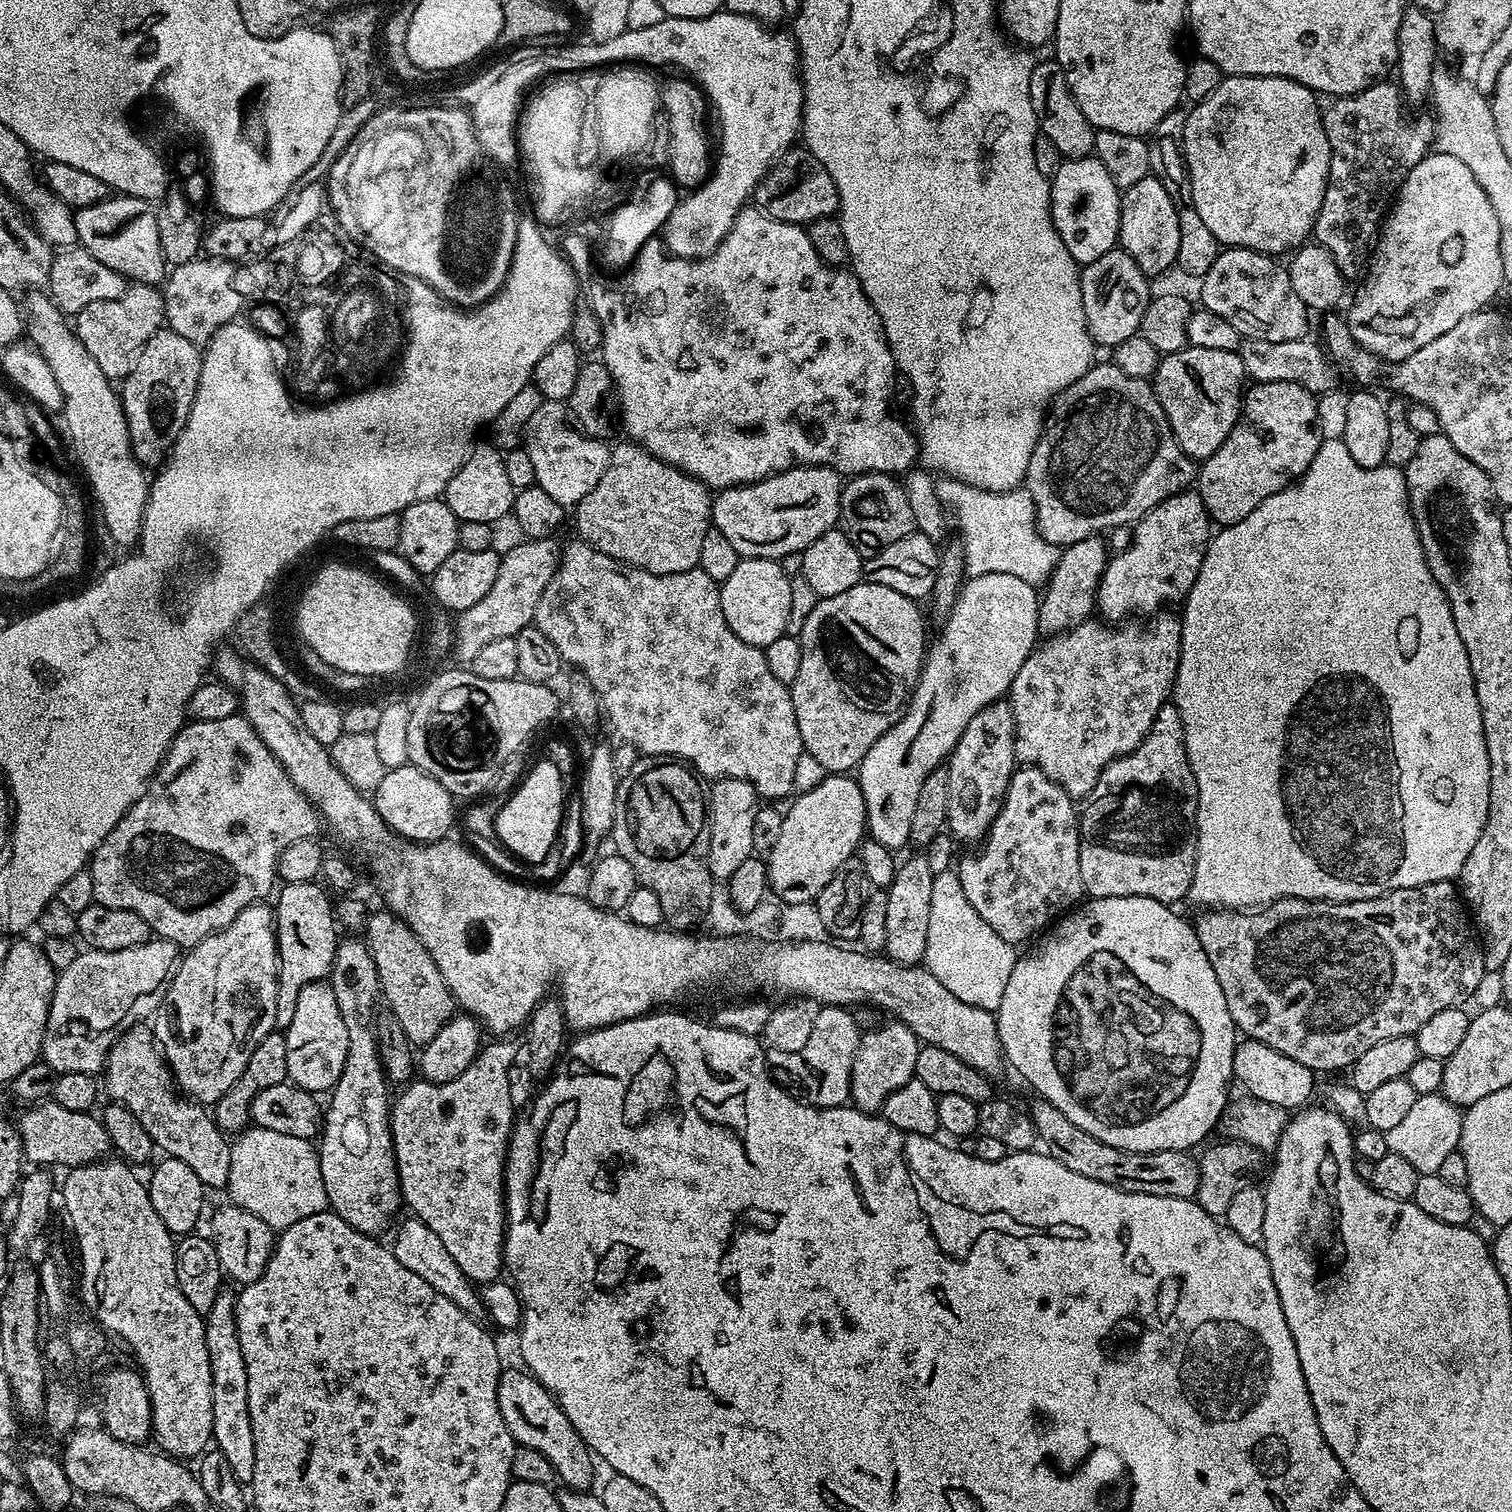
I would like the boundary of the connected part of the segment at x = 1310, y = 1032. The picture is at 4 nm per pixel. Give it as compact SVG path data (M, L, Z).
M1443 880L1417 888L1399 888L1365 900L1303 900L1284 896L1273 900L1263 910L1210 910L1201 918L1200 924L1195 925L1195 929L1198 942L1202 942L1202 950L1206 950L1206 958L1210 958L1210 966L1214 966L1218 986L1222 986L1222 994L1226 994L1226 1006L1237 1029L1243 1035L1245 1032L1249 1041L1271 1048L1308 1067L1313 1073L1321 1074L1336 1072L1339 1068L1351 1069L1353 1062L1377 1042L1412 1036L1420 1029L1422 1022L1438 1014L1438 1010L1457 1007L1467 992L1479 986L1480 979L1486 975L1484 954L1477 937L1476 940L1472 937L1467 914L1469 916L1457 885L1451 880Z

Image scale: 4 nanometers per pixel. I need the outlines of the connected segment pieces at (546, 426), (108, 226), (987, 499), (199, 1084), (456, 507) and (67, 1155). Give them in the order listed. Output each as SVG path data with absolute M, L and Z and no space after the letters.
M544 400L538 406L535 414L531 416L530 426L526 426L522 441L522 452L533 466L533 472L536 475L535 487L544 490L550 498L554 498L554 502L565 506L575 506L582 498L586 498L586 494L590 494L590 490L594 490L594 486L598 486L598 478L602 478L602 474L608 469L610 448L604 443L603 439L589 436L572 419L567 403L559 400Z
M112 194L99 204L75 209L76 239L79 247L94 254L94 258L98 258L102 266L110 266L110 270L122 274L125 281L149 286L159 285L166 276L166 261L162 254L157 213L132 212L129 216L123 216L120 213L119 199L121 200L119 195Z
M955 483L954 502L956 508L956 524L960 532L961 558L964 561L964 571L969 577L978 577L988 573L1011 574L1021 578L1033 586L1045 583L1056 568L1059 549L1042 538L1036 530L1036 511L1033 499L1027 489L1015 488L1006 492L990 492L982 488L970 487Z
M253 902L247 908L239 909L229 924L227 921L211 936L189 947L188 957L184 956L179 961L179 968L168 984L164 1001L154 1016L156 1040L160 1043L158 1048L170 1069L175 1087L185 1097L204 1106L215 1105L224 1097L224 1092L230 1090L238 1078L242 1078L252 1049L277 1027L280 945L276 943L273 909L266 905L264 902Z
M477 443L464 457L464 465L450 478L450 482L444 487L442 499L450 506L460 522L482 522L495 525L496 520L506 517L512 511L514 491L510 484L509 475L506 474L504 465L505 457L501 449L491 443Z
M50 1098L37 1103L29 1112L20 1116L18 1133L23 1144L23 1159L32 1166L61 1164L65 1170L80 1168L84 1164L95 1164L110 1152L108 1135L99 1119L91 1111L75 1112L58 1106Z

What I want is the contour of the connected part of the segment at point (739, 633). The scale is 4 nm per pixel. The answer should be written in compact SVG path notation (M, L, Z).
M742 558L738 562L738 566L734 566L734 574L730 574L730 578L726 578L720 584L722 614L736 637L752 648L767 649L770 642L774 642L779 636L786 633L786 622L790 617L791 608L791 579L789 574L784 573L784 566L783 563L775 560Z

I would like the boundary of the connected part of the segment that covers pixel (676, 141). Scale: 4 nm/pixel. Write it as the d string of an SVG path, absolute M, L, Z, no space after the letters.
M677 76L661 89L661 107L668 114L668 164L671 179L684 190L701 186L712 170L712 153L706 132L707 97L695 81Z

